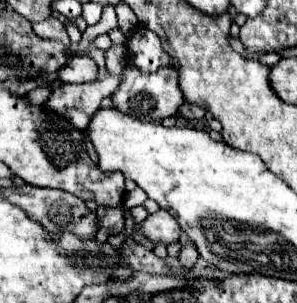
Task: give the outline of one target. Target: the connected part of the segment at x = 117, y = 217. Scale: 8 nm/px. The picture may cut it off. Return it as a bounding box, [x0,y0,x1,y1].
[97,205,123,233]

